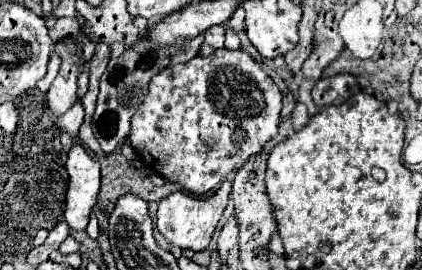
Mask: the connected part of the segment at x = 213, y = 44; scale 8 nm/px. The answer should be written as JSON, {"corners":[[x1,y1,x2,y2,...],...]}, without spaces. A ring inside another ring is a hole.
{"corners":[[215,25,213,29,205,31,205,41,203,41,203,47,201,47,199,55,209,55,209,53,221,49,223,43,225,43,225,27]]}

